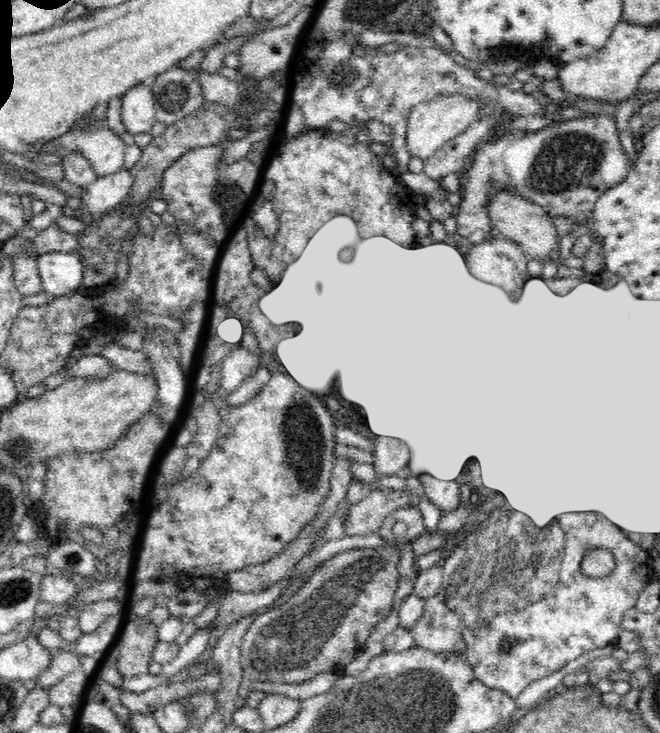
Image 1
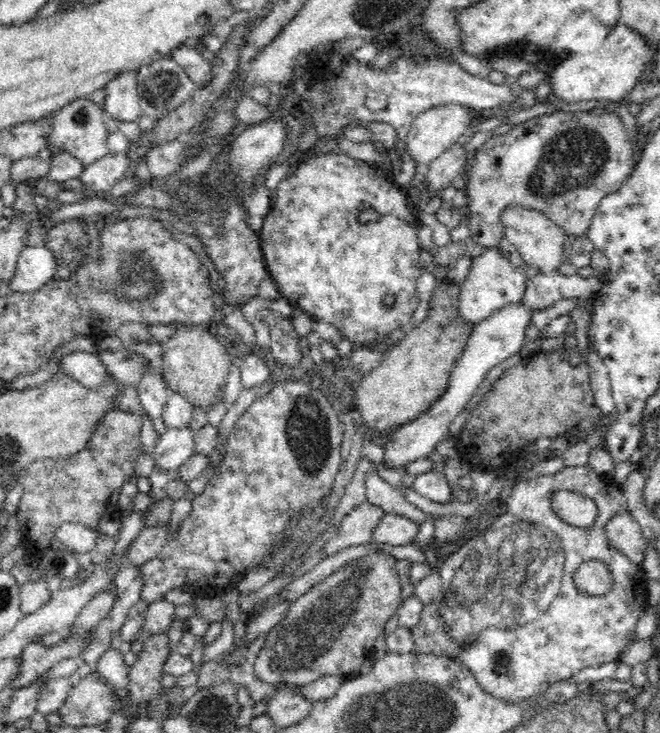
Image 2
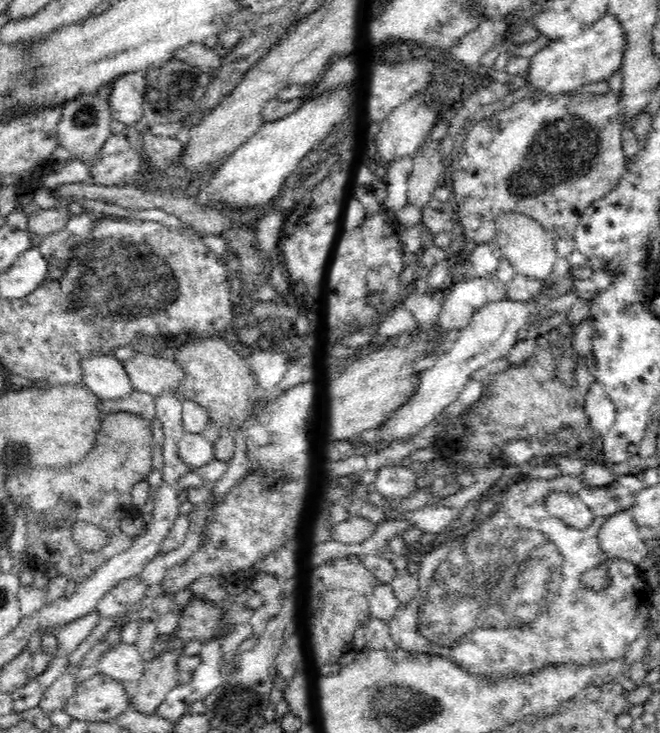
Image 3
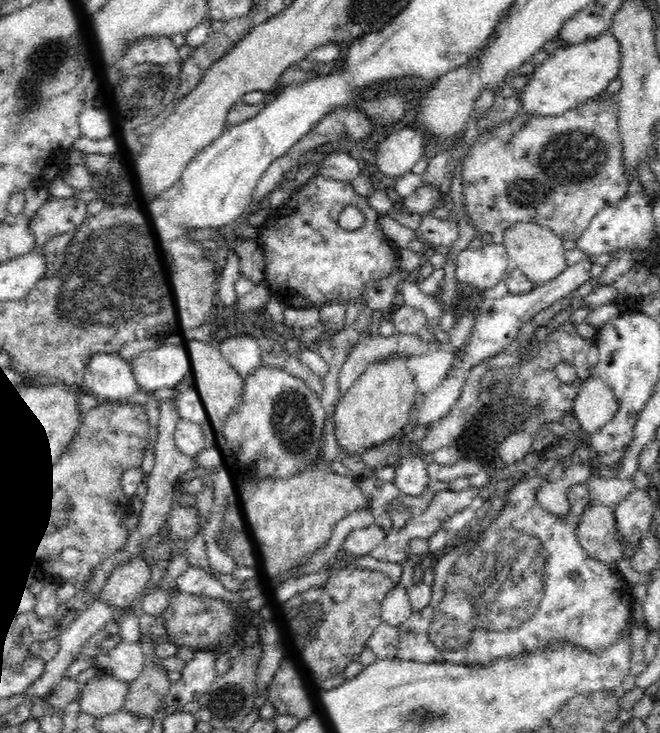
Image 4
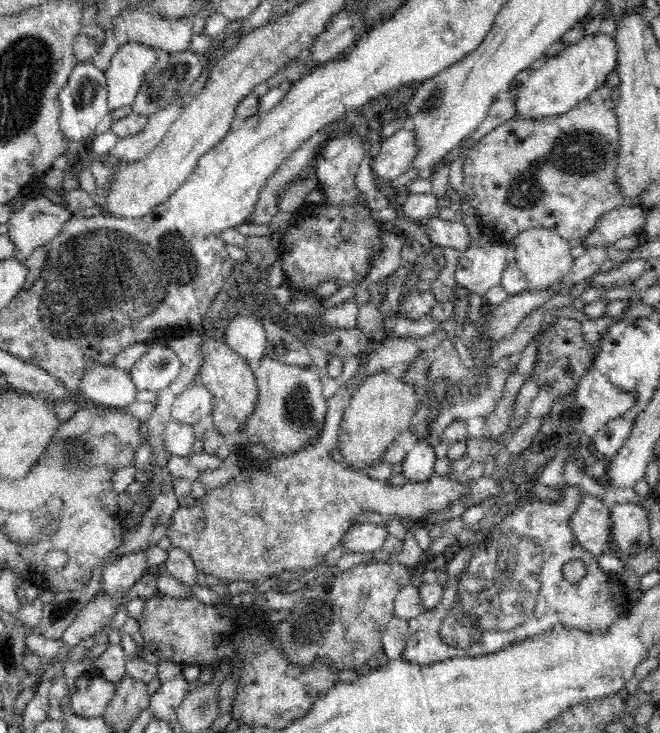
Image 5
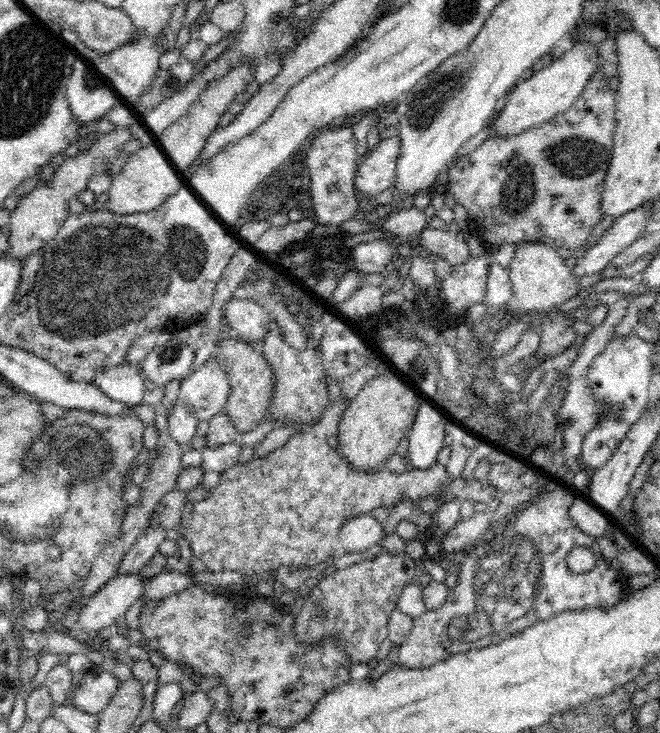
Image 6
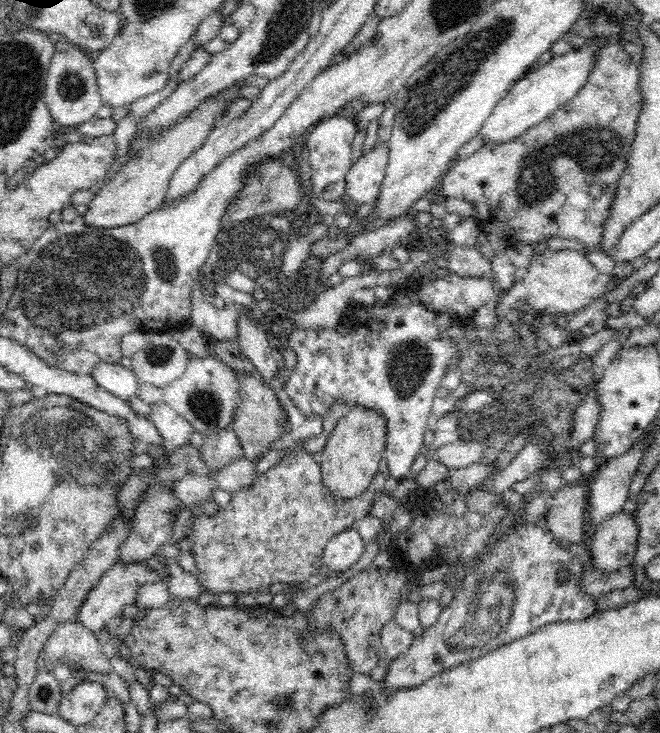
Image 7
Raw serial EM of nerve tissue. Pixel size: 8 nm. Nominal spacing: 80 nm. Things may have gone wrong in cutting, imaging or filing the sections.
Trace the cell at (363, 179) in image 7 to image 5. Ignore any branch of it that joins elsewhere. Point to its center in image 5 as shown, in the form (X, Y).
(397, 155)

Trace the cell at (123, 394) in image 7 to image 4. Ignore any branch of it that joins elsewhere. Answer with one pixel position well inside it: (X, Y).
(110, 378)

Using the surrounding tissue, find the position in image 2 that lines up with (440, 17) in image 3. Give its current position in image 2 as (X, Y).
(456, 34)

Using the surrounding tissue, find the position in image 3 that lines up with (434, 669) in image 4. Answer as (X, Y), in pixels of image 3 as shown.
(425, 663)

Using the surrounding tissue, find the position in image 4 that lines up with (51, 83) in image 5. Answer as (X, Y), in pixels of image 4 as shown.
(74, 75)

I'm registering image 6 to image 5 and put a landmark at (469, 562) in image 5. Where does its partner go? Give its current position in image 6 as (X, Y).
(475, 556)

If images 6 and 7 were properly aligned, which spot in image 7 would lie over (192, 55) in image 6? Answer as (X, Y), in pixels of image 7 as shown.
(207, 53)

